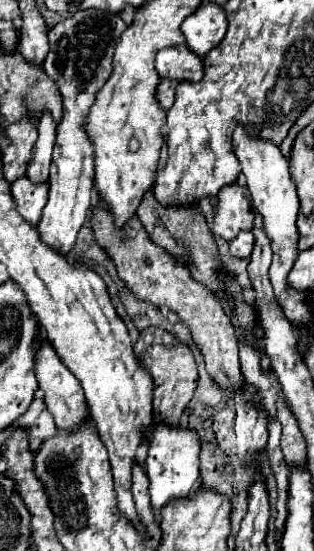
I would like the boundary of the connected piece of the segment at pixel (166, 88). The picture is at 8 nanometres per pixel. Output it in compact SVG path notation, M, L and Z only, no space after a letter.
M161 80L159 88L157 88L157 94L159 94L159 102L161 102L161 106L163 106L165 110L173 106L177 86L179 86L179 82L175 82L175 80Z

